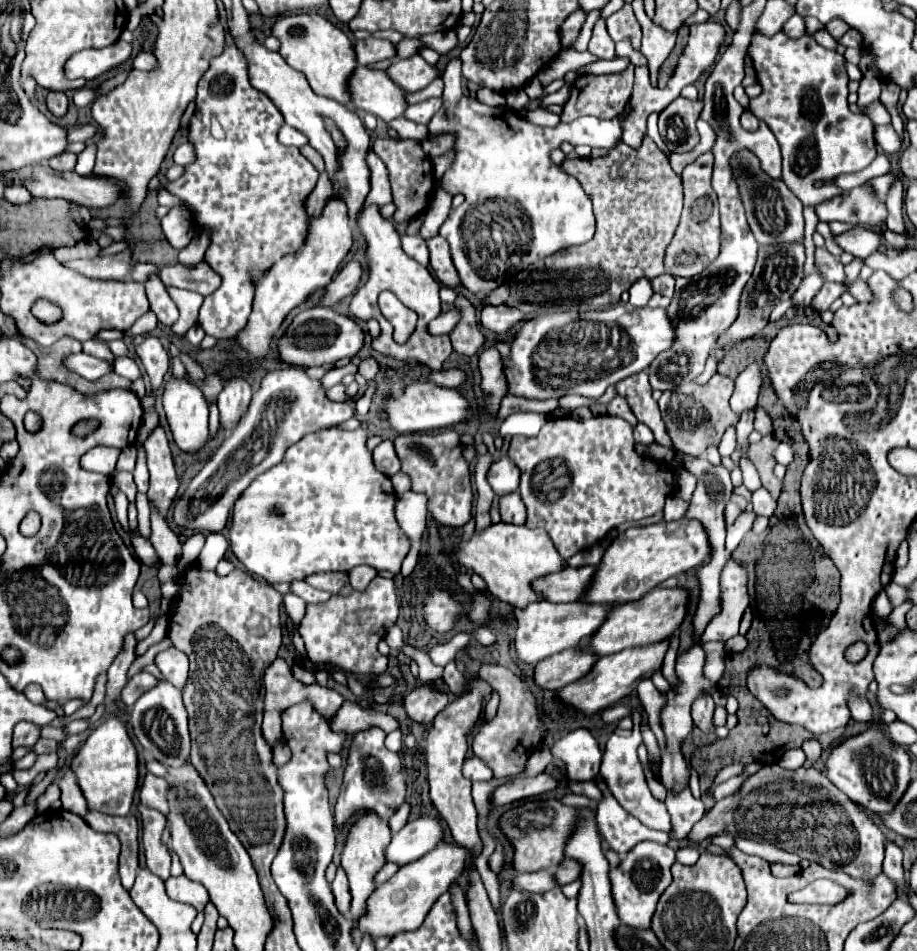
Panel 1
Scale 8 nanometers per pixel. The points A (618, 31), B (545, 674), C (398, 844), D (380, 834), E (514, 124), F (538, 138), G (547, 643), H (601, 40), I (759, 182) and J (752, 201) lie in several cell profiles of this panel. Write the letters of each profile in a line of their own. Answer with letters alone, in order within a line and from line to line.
A
B
C
D
E F
G
H
I J

